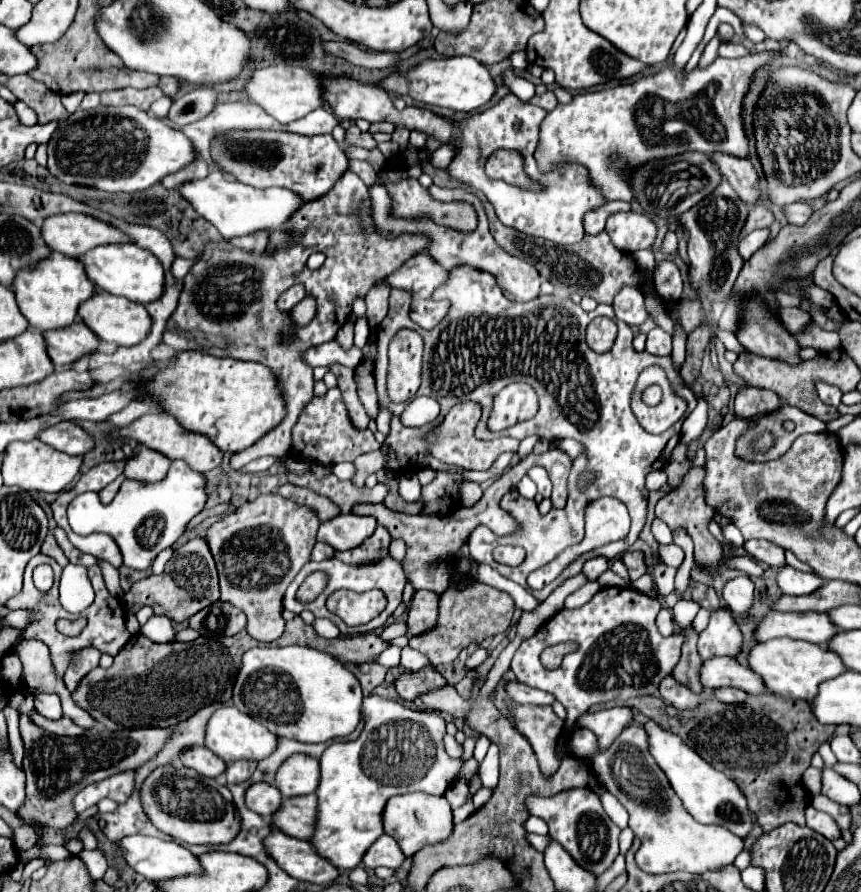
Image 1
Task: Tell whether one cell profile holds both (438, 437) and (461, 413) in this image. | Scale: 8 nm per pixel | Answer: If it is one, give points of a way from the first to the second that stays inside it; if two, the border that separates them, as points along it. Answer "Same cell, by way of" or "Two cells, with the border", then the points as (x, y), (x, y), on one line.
Same cell, by way of (452, 424)

